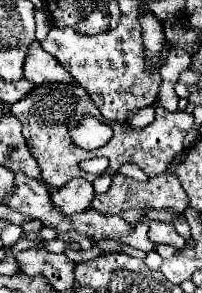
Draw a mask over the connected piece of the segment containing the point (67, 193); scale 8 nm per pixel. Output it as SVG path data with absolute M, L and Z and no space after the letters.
M78 177L66 183L66 187L54 189L50 193L50 201L64 215L76 215L90 207L90 203L94 201L94 189L84 177Z

